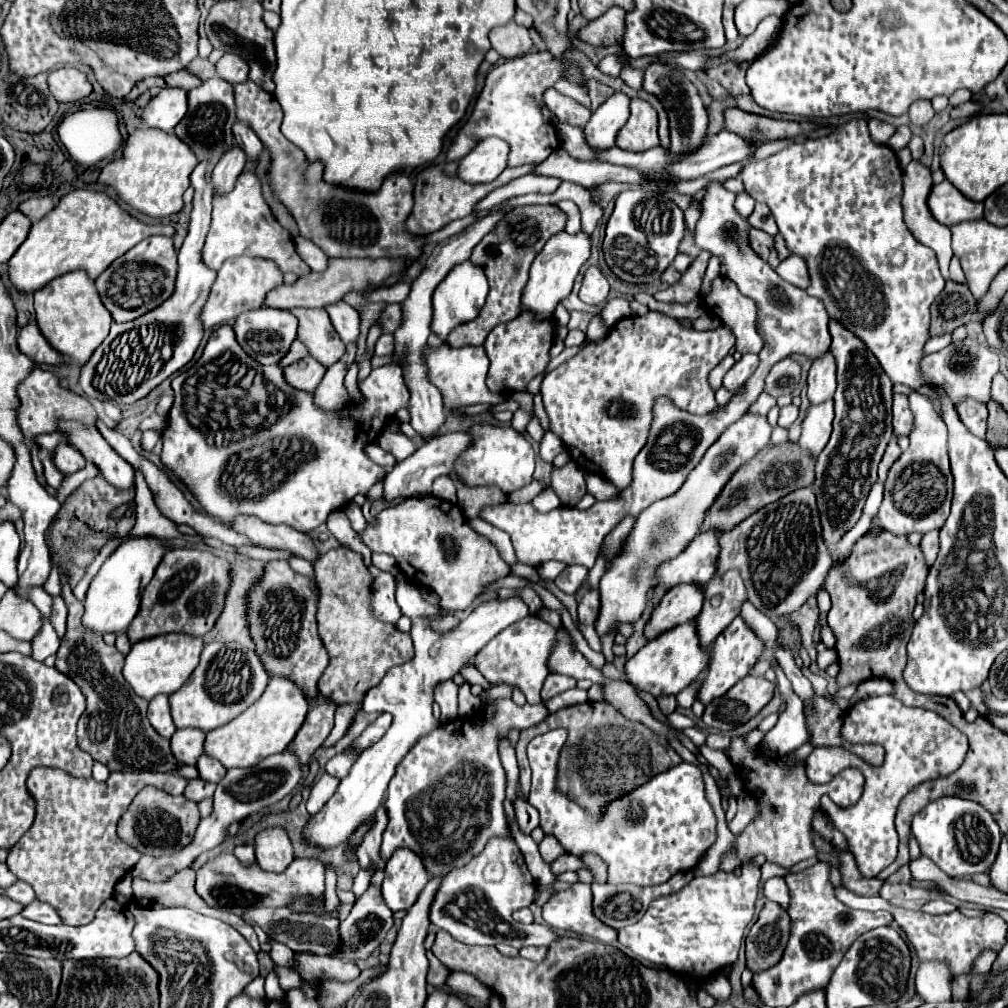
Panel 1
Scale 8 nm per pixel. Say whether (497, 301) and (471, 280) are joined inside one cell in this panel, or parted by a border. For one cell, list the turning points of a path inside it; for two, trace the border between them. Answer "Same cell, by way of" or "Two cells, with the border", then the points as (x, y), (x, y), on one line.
Two cells, with the border (447, 344), (449, 336), (459, 326), (478, 318), (489, 293), (489, 283), (487, 277), (483, 274), (482, 268), (475, 266), (470, 260)

